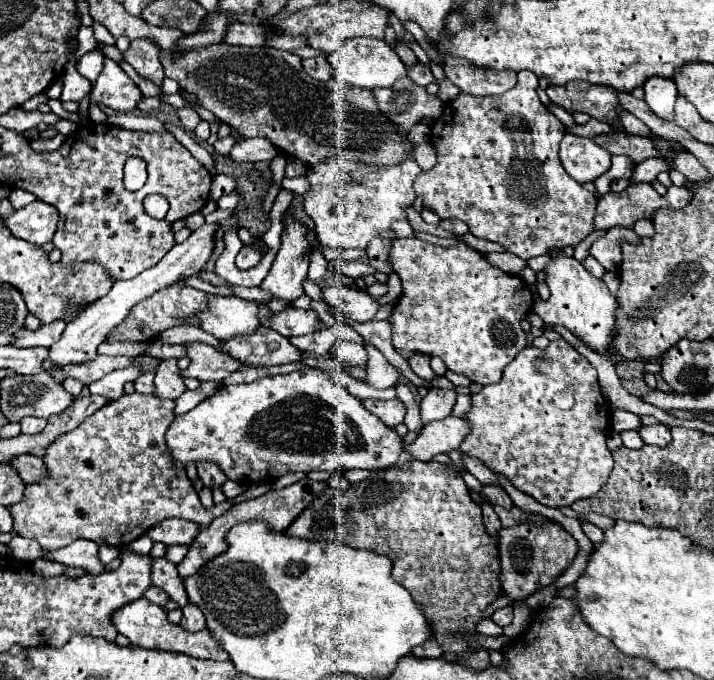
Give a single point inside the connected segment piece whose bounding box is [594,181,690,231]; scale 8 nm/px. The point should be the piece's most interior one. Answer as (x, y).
(639, 200)

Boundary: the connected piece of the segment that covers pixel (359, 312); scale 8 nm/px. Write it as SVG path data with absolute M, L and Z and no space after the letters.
M332 285L322 289L322 299L336 307L342 315L354 319L354 321L372 321L372 317L378 311L376 299L372 299L366 291L350 289L346 285Z

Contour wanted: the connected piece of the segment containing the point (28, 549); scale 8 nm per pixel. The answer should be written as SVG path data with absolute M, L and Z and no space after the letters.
M14 537L14 539L8 543L8 551L10 551L10 555L12 555L14 559L26 561L26 563L30 563L30 561L34 561L34 559L40 559L40 557L46 553L40 545L36 545L36 541L32 541L32 539L22 539L22 537Z

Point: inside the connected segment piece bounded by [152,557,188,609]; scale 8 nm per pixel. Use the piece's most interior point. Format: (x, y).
(164, 575)

